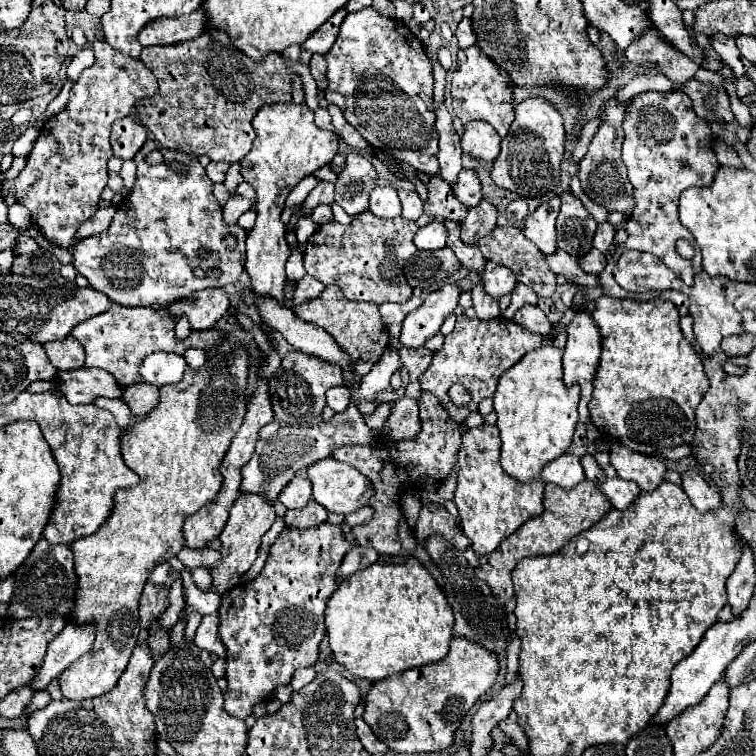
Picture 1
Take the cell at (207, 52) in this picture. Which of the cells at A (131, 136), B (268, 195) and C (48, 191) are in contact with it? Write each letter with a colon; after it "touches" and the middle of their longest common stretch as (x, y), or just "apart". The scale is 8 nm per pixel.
A: touches (142, 124)
B: touches (255, 114)
C: touches (156, 81)

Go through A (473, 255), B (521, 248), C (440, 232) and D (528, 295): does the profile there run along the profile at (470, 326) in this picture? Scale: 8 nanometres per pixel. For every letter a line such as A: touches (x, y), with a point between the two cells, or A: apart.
A: apart
B: apart
C: apart
D: touches (505, 318)

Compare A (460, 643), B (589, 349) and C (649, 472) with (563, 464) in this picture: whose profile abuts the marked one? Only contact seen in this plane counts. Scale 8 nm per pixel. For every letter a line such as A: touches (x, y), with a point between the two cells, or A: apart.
A: apart
B: apart
C: apart

